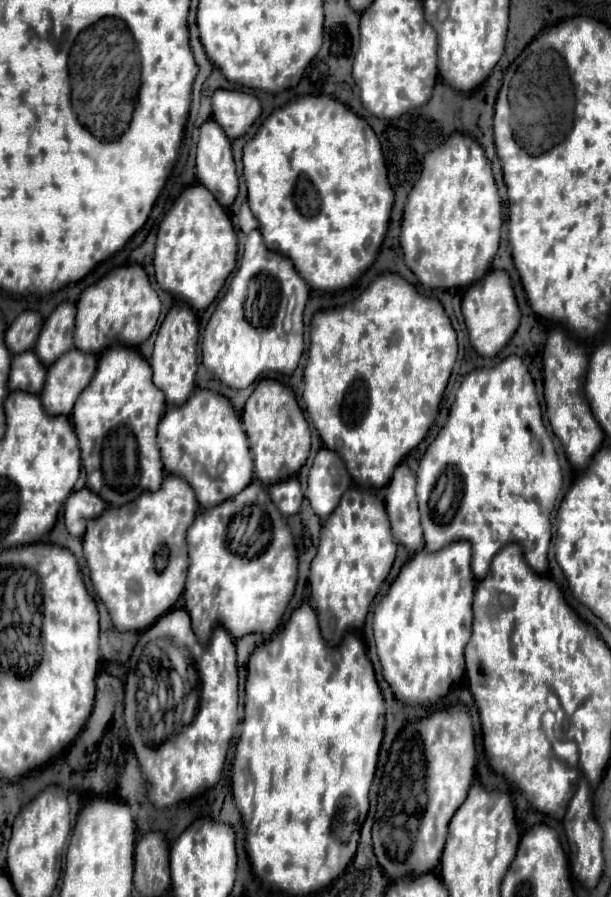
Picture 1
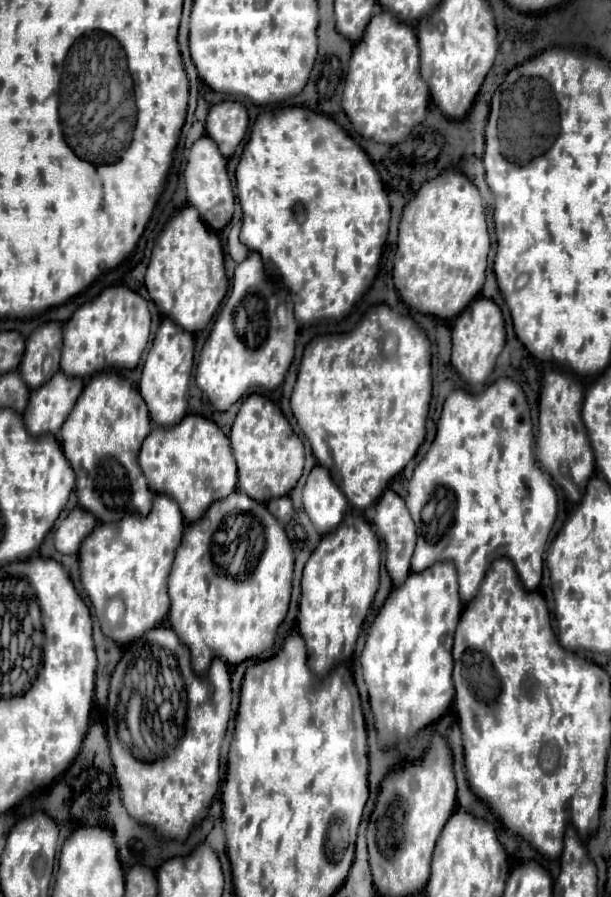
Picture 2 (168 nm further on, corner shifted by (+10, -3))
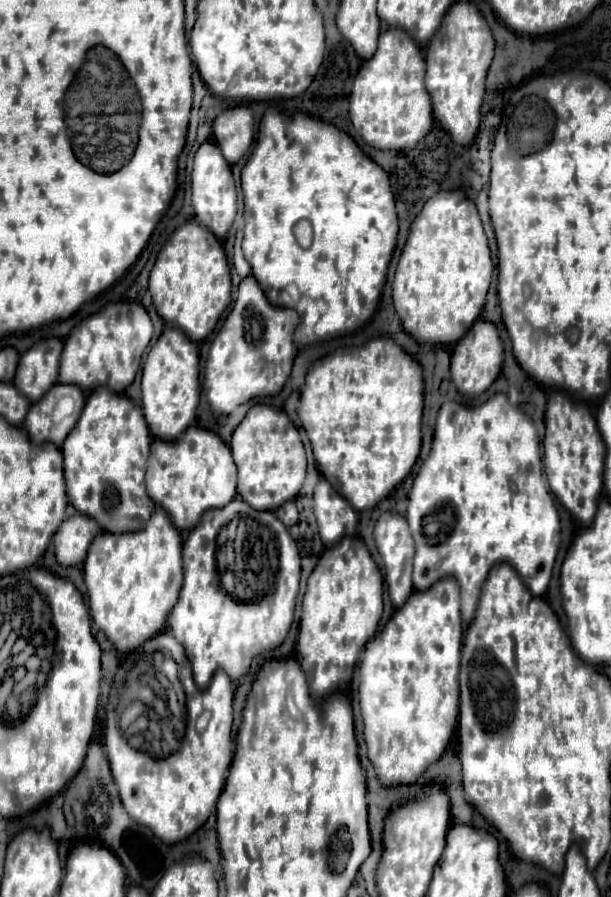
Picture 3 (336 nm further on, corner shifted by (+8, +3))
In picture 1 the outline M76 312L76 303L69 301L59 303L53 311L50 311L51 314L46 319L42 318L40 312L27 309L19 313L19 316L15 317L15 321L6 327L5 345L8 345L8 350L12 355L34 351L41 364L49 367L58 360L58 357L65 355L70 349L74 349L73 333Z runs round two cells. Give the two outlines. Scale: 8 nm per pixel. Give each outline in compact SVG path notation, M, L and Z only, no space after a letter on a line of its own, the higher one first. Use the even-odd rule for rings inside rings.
M64 301L50 311L49 317L44 319L41 333L34 344L37 359L44 366L49 367L58 360L58 357L74 349L73 333L76 312L76 303Z
M31 309L19 313L15 321L6 327L4 342L8 345L12 355L22 352L34 351L34 344L38 340L44 324L40 312Z

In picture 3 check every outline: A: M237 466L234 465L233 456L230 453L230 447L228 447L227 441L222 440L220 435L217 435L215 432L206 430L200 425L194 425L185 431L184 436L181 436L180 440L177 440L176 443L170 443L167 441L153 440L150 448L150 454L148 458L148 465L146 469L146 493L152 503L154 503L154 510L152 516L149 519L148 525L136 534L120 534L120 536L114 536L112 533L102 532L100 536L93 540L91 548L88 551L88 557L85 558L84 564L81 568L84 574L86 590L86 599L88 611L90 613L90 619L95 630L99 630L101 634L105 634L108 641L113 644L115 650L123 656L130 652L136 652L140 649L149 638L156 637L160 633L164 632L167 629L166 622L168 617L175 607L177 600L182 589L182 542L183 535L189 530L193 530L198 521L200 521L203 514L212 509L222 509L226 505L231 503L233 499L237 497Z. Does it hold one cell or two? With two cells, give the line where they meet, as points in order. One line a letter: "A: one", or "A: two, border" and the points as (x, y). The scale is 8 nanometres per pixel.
A: two, border (155, 507), (161, 507), (172, 524), (183, 533)

